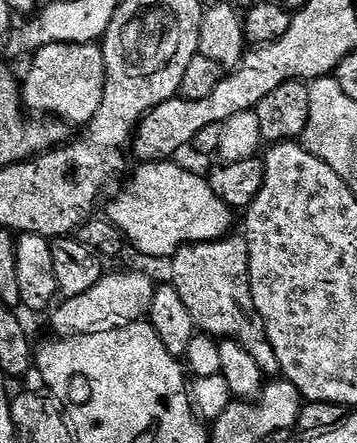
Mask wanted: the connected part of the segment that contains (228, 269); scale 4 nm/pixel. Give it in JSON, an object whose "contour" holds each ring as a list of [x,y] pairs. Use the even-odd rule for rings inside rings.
{"contour":[[[231,234],[222,240],[187,244],[173,256],[172,264],[174,289],[184,306],[188,306],[195,329],[207,336],[235,340],[256,358],[256,366],[260,366],[262,373],[270,378],[277,377],[276,350],[272,350],[268,342],[266,323],[260,318],[252,298],[250,255],[245,235]]]}

